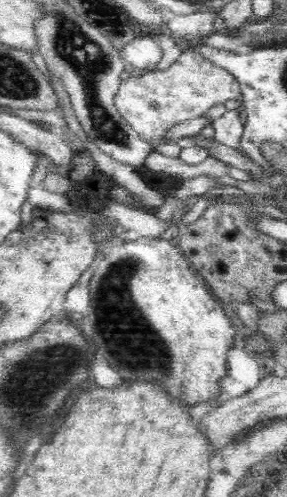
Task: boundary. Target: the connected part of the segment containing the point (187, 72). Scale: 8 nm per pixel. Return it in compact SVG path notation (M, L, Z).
M183 48L181 56L168 70L133 72L120 84L113 101L122 117L144 140L156 147L158 152L179 158L181 148L176 140L167 140L165 132L175 124L198 118L212 106L232 98L242 98L242 86L238 79L203 58L197 50Z

